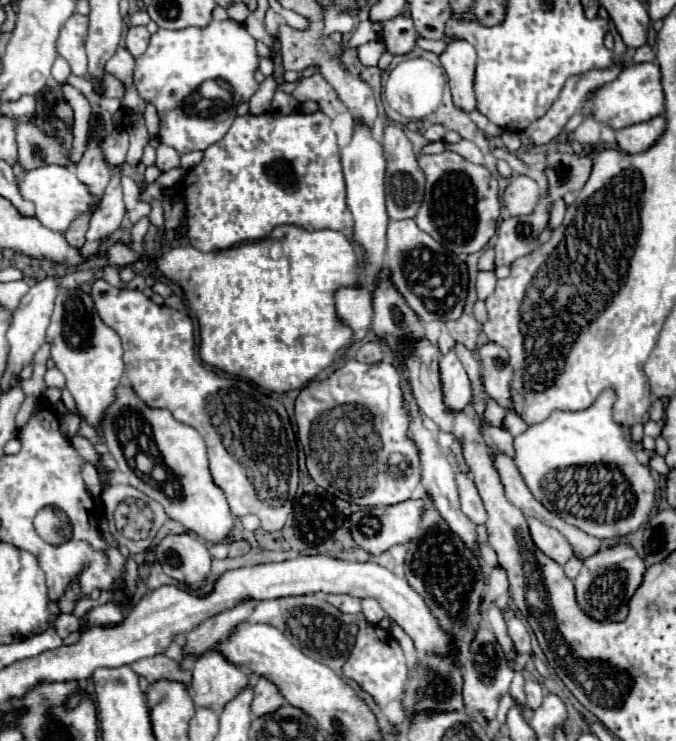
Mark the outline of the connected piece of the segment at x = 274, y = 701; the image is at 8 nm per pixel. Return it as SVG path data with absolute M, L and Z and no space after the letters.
M259 676L257 682L255 682L255 698L253 698L253 714L259 716L259 714L269 714L271 710L277 710L279 706L283 706L285 698L281 696L279 688L269 680L269 678L263 678Z

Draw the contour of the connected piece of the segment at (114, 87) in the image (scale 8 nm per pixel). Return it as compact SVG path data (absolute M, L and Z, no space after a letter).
M107 74L107 78L103 80L103 92L105 92L105 96L111 96L111 98L123 98L125 88L123 88L121 80L117 80L115 76Z

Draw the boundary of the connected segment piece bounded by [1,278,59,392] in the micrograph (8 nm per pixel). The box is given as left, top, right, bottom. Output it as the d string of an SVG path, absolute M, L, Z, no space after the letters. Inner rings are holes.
M45 278L35 282L29 292L23 296L19 308L13 312L13 320L11 326L7 330L7 342L11 346L9 350L9 358L7 358L7 368L3 372L1 378L1 390L9 390L19 382L19 374L21 370L33 362L35 352L45 344L45 330L49 326L49 318L53 312L53 302L55 302L55 294L57 294L59 286L57 286L57 278Z

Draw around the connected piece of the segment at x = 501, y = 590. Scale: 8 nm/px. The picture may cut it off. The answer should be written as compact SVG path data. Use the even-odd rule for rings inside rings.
M493 568L489 572L489 586L487 586L487 594L484 595L481 603L481 611L488 609L492 603L495 603L498 608L507 608L504 600L498 600L501 594L507 594L507 574L503 568ZM497 598L497 600L493 600Z

